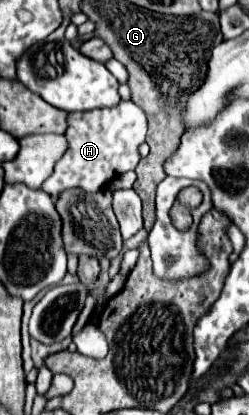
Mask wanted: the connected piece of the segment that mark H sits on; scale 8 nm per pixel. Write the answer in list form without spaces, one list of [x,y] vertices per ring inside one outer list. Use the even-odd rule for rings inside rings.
[[[121,101],[117,107],[111,109],[71,113],[69,127],[65,133],[69,141],[69,151],[63,155],[63,159],[57,161],[53,175],[41,185],[41,189],[55,199],[59,197],[59,193],[75,187],[87,193],[103,189],[117,175],[117,171],[121,175],[137,167],[141,159],[137,147],[145,141],[145,133],[147,133],[147,117],[131,101]]]

